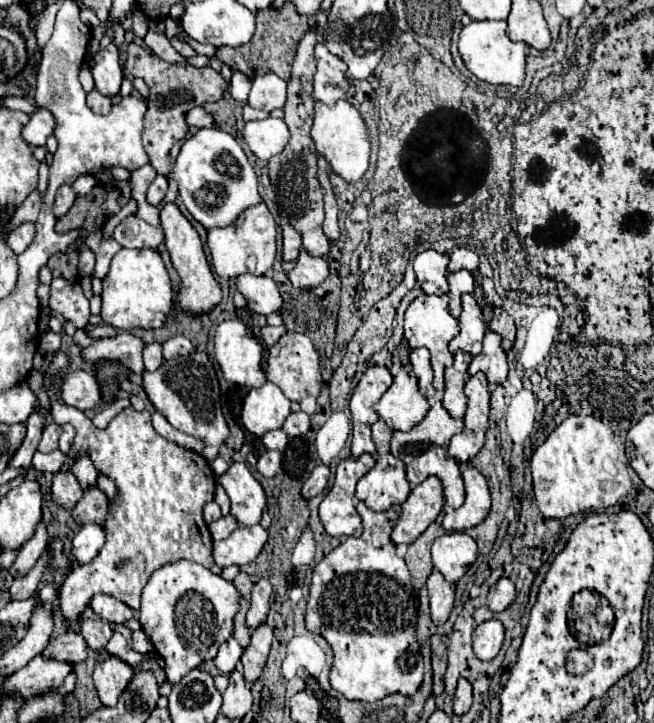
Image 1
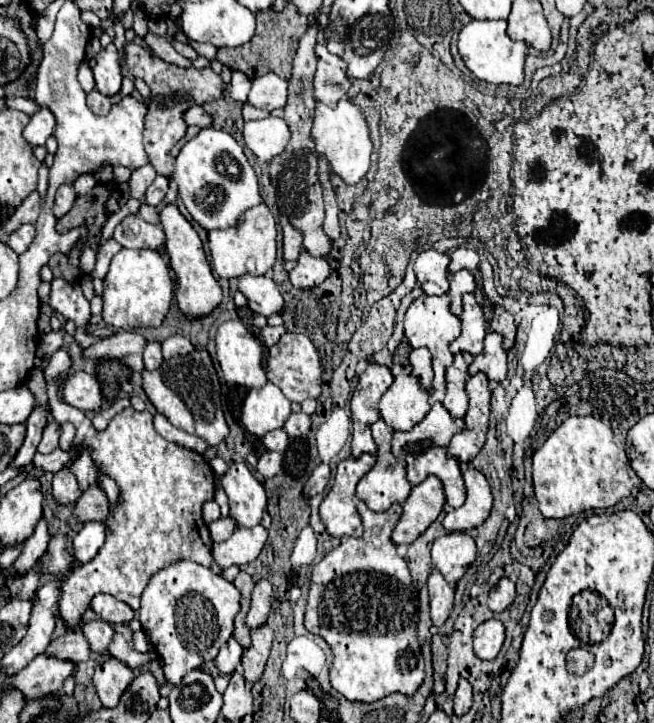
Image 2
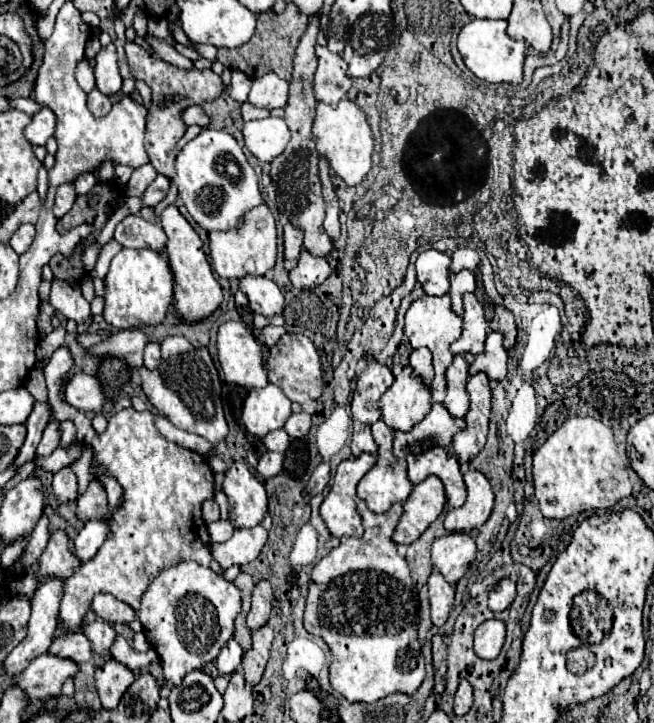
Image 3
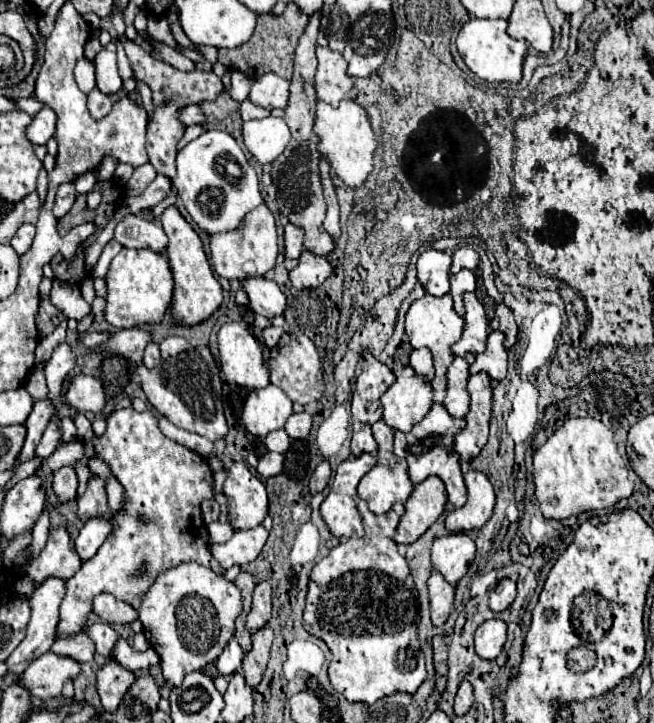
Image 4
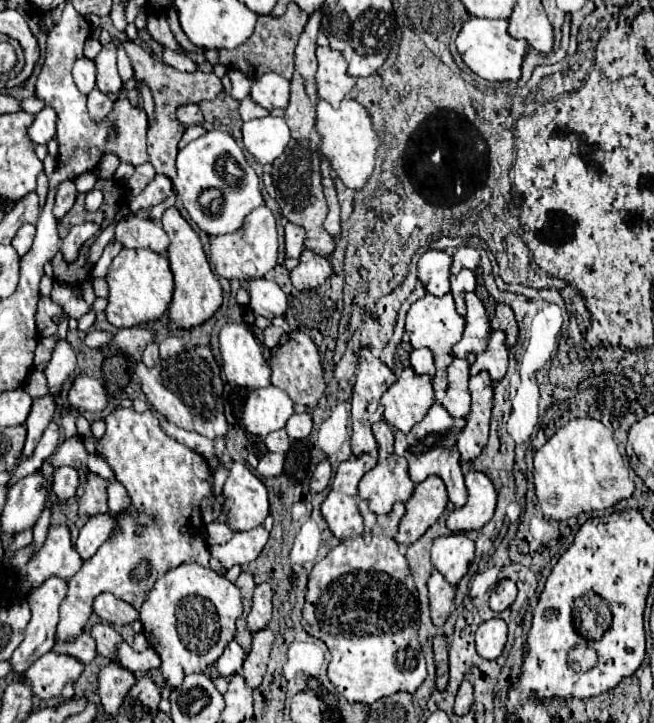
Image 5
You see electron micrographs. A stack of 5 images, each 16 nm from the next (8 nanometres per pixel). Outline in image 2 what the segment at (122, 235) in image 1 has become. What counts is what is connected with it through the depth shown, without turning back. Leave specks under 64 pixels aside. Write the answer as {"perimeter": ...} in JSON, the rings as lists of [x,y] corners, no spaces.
{"perimeter":[[[126,216],[114,230],[114,240],[124,248],[152,248],[158,250],[166,236],[162,226],[154,226],[144,222],[138,216]]]}

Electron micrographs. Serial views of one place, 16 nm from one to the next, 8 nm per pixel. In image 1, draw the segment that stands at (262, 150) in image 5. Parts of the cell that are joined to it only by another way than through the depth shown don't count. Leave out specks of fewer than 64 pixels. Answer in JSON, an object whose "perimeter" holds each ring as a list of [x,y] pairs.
{"perimeter":[[[268,116],[264,120],[246,122],[244,128],[244,140],[260,160],[270,160],[274,154],[280,154],[288,144],[288,138],[288,126],[280,118]]]}

